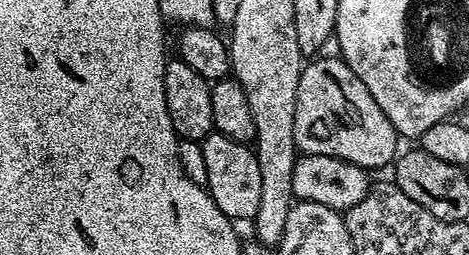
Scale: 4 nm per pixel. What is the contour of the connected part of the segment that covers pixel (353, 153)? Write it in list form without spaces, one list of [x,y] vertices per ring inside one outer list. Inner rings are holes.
[[[317,57],[302,66],[295,101],[295,145],[298,152],[306,155],[330,155],[364,169],[372,169],[371,167],[385,167],[389,162],[390,166],[394,162],[398,154],[397,142],[399,136],[391,121],[387,121],[383,109],[375,105],[375,97],[367,93],[367,85],[363,85],[363,81],[355,77],[355,73],[345,64],[344,59]]]

